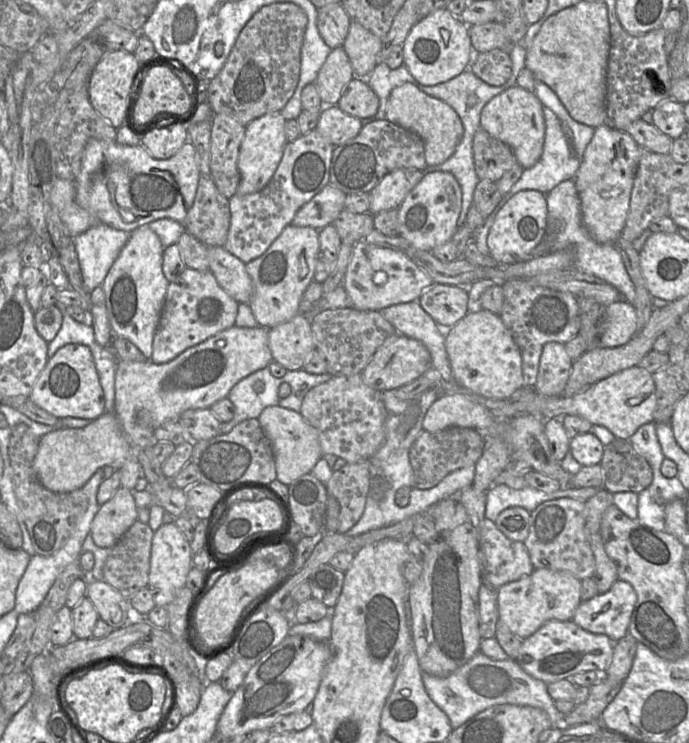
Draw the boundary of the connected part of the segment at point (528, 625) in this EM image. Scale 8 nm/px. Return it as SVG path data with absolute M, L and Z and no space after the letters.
M534 569L519 580L500 586L497 590L499 622L521 639L534 634L551 620L570 621L581 601L581 580L566 571Z

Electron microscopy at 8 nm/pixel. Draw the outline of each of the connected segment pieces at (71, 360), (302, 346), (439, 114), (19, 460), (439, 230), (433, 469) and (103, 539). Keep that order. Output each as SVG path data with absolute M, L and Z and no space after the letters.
M66 344L48 359L29 398L58 417L96 419L105 412L105 399L91 350L83 344Z
M297 314L291 320L269 329L269 348L273 359L287 370L303 369L316 342L309 318Z
M404 83L391 91L385 119L423 139L428 166L439 165L448 160L464 136L464 126L456 111L443 100L426 94L413 83Z
M25 423L12 428L8 455L13 469L13 489L36 554L51 556L69 539L88 507L88 498L82 489L54 492L45 488L35 477L33 462L41 437L35 435Z
M445 171L426 173L398 207L400 236L417 249L431 251L434 247L451 240L457 228L461 207L462 189L452 173Z
M449 427L437 432L422 431L410 447L409 459L415 487L430 489L445 476L460 468L475 465L483 454L485 434L474 428Z
M120 486L114 495L95 514L90 527L94 543L112 548L138 520L138 507L133 492Z

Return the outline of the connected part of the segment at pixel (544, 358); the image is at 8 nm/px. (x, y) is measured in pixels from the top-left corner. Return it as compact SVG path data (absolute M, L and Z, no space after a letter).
M548 342L543 346L536 383L533 389L544 396L562 395L572 369L573 360L559 342Z

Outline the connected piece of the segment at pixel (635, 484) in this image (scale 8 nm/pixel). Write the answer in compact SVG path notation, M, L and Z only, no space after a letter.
M615 438L605 447L600 464L604 470L603 488L612 494L639 493L652 483L650 464L634 450L629 440Z

